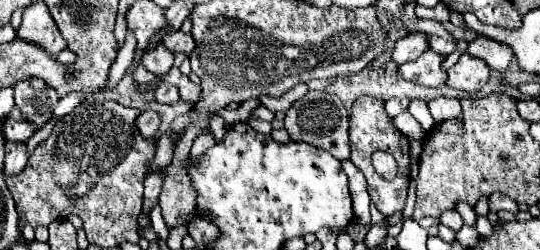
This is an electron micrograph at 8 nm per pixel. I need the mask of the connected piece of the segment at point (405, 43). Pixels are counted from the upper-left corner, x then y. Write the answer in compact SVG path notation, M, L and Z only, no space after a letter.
M411 34L395 42L395 48L391 50L391 60L395 64L403 64L413 58L419 58L423 52L425 52L425 38L421 38L421 34Z

